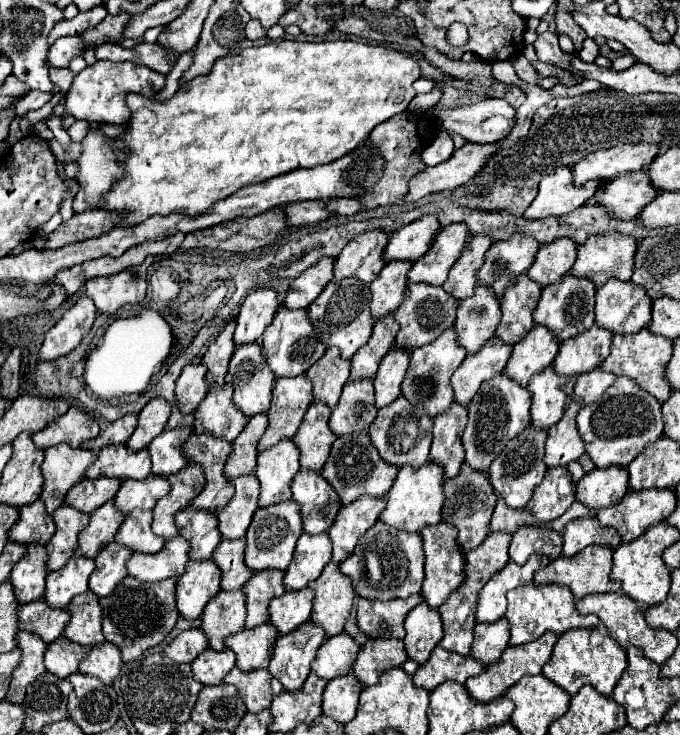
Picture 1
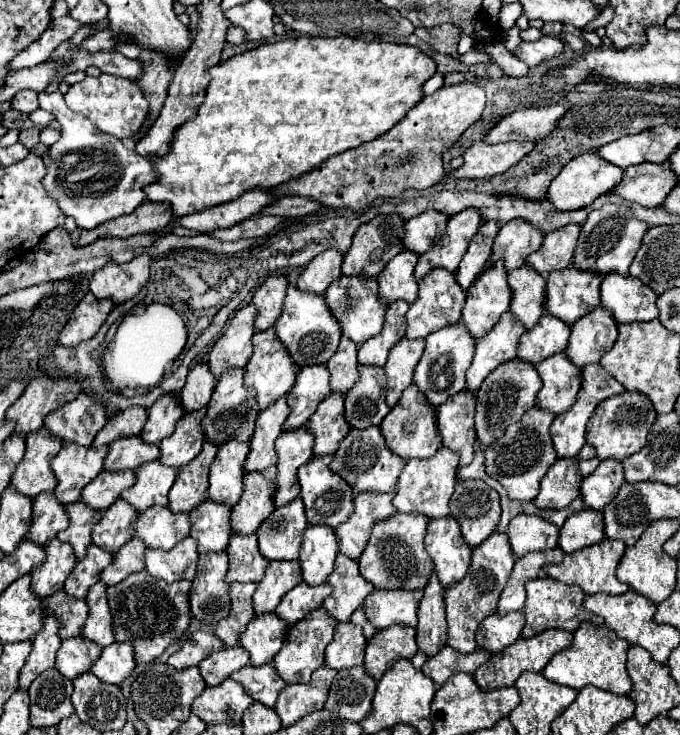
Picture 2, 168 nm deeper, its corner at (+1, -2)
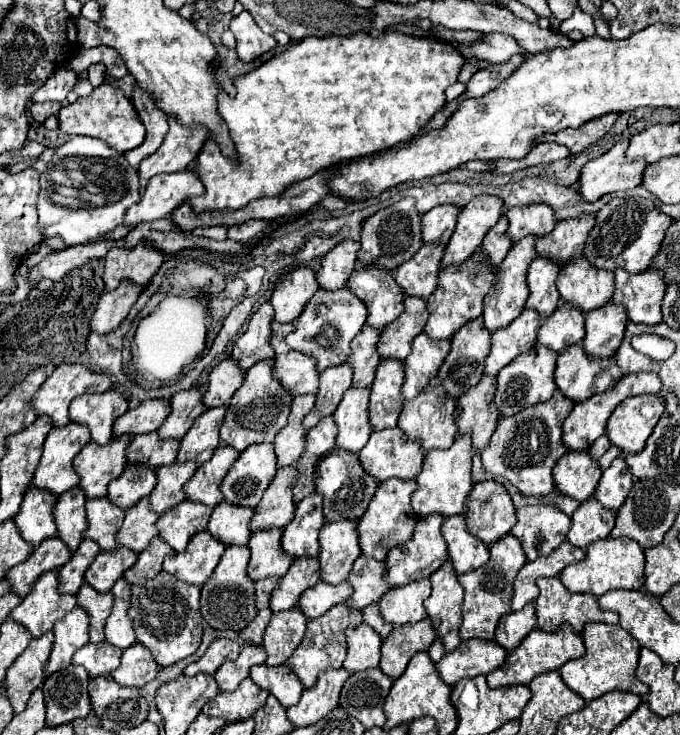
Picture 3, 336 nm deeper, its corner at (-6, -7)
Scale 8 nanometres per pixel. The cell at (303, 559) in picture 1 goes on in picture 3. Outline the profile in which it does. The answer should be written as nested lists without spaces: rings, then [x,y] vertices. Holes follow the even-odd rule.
[[[337,521],[325,523],[325,527],[321,529],[319,533],[321,581],[337,585],[347,579],[353,561],[361,555],[355,525],[357,525],[355,521]]]

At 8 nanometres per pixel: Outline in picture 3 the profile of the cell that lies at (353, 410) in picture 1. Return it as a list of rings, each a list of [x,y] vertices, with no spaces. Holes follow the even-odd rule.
[[[385,359],[375,371],[369,397],[369,425],[371,431],[389,429],[397,425],[399,411],[403,409],[403,365],[395,359]]]

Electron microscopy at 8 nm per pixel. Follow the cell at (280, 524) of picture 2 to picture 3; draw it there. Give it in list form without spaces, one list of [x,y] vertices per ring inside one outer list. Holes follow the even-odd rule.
[[[311,493],[307,499],[295,505],[293,521],[283,529],[281,551],[289,557],[317,557],[319,553],[319,531],[325,525],[321,511],[323,497]]]

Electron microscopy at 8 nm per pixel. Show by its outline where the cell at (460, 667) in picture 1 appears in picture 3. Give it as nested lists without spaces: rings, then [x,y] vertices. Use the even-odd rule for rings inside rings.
[[[481,639],[461,643],[453,653],[443,655],[435,669],[447,685],[455,685],[459,679],[473,679],[477,675],[489,675],[503,665],[507,651],[497,643],[483,643]]]

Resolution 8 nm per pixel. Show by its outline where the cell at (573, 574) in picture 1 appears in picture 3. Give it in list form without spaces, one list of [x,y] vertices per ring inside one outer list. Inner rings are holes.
[[[603,539],[595,541],[587,547],[585,559],[579,563],[571,563],[565,567],[559,575],[563,585],[571,593],[591,593],[595,597],[601,597],[603,593],[611,589],[641,589],[643,587],[643,549],[633,539]]]

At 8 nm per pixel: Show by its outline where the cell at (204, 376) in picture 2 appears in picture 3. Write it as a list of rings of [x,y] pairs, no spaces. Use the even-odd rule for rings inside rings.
[[[223,359],[221,363],[217,363],[213,371],[209,373],[207,391],[203,395],[203,405],[207,409],[227,405],[233,393],[241,387],[243,375],[245,373],[239,369],[239,365],[233,359]]]

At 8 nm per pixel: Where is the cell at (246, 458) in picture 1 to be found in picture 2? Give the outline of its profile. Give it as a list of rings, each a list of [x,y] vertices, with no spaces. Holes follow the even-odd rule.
[[[286,396],[278,398],[272,406],[260,412],[256,420],[256,430],[250,440],[250,454],[246,460],[246,470],[264,470],[268,466],[276,464],[276,438],[282,434],[282,426],[290,414],[290,408],[286,404]]]

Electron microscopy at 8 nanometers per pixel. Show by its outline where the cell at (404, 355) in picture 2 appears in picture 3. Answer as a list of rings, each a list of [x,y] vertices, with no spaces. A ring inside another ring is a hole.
[[[417,335],[411,343],[413,351],[403,361],[405,363],[405,383],[403,383],[403,397],[405,401],[411,401],[417,397],[431,377],[435,377],[435,371],[439,369],[439,363],[447,357],[451,341],[435,341],[427,335]]]

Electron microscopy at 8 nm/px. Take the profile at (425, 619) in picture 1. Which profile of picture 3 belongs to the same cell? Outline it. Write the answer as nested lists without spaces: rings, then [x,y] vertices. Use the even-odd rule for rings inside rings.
[[[445,561],[441,569],[431,575],[431,585],[433,591],[425,601],[425,609],[437,633],[437,639],[443,643],[445,651],[451,653],[461,643],[459,623],[463,605],[463,587],[457,581],[451,561]]]

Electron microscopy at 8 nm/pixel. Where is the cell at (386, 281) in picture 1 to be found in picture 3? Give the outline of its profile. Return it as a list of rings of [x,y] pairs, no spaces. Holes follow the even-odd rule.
[[[431,243],[423,245],[407,263],[391,271],[405,295],[427,299],[435,291],[443,249],[445,247],[431,247]]]

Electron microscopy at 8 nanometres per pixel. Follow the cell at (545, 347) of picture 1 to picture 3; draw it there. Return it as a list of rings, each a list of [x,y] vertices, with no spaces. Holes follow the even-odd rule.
[[[559,305],[553,315],[543,319],[537,335],[537,345],[543,345],[555,353],[563,353],[571,345],[579,343],[585,335],[585,315],[579,315],[575,307]]]

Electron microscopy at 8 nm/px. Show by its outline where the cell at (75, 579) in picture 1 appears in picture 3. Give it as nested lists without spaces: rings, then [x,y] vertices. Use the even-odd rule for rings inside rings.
[[[125,547],[103,551],[85,571],[85,583],[99,593],[107,593],[113,587],[113,583],[121,577],[121,573],[135,565],[135,561],[137,555],[133,551],[127,551]]]

